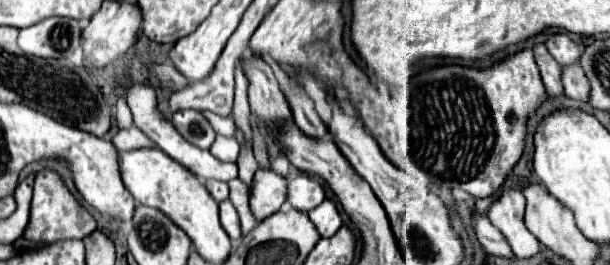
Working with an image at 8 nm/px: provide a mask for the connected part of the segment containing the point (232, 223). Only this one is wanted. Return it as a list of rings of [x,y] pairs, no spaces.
[[[230,200],[220,202],[220,222],[222,228],[226,230],[226,234],[230,236],[230,240],[240,240],[240,222],[238,222],[238,214],[234,210],[234,206],[230,204]]]

